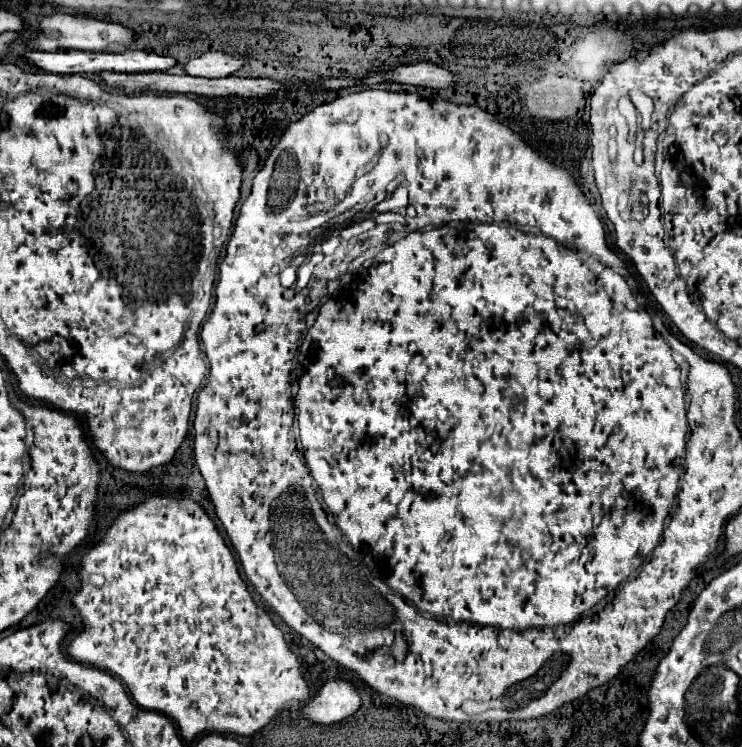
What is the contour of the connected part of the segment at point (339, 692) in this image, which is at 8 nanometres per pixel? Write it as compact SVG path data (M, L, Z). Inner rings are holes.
M326 680L320 692L302 708L306 718L320 724L340 722L360 708L360 696L350 682Z

